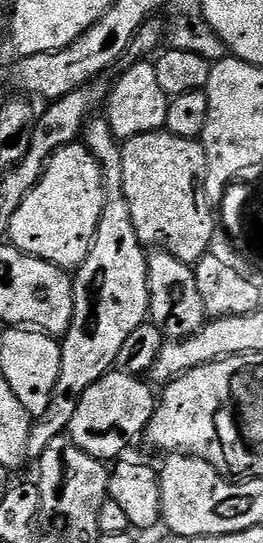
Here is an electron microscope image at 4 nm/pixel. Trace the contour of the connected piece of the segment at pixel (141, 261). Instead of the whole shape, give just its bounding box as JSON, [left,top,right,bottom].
[28,115,149,455]

